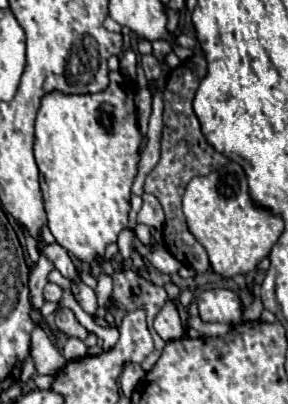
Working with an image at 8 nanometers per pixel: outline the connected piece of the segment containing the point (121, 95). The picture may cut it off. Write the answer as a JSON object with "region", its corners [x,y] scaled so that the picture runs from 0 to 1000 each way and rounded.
{"region":[[[389,178],[375,218],[340,233],[222,233],[181,223],[139,248],[118,391],[139,421],[167,564],[215,614],[306,653],[326,649],[333,629],[361,629],[368,604],[403,599],[410,574],[444,559],[451,460],[486,396],[486,322],[472,307],[472,262],[458,238],[465,208],[417,178]]]}

